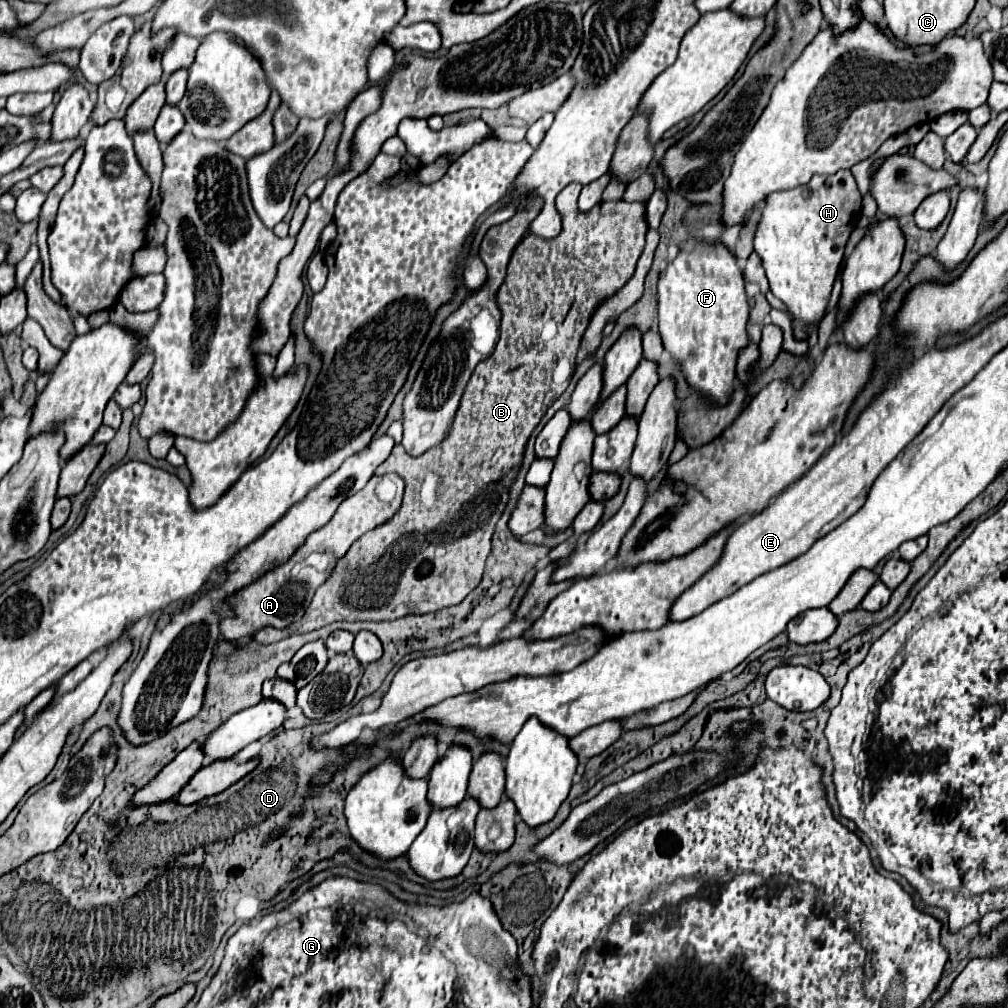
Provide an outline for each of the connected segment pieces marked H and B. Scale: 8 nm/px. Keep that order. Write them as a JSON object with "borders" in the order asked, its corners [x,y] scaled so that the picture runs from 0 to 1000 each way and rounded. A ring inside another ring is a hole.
{"borders":[[[[833,168],[823,176],[810,174],[802,184],[780,191],[766,191],[760,197],[748,247],[756,255],[764,289],[780,303],[786,314],[786,328],[792,338],[802,338],[802,324],[812,322],[819,311],[837,245],[849,225],[853,209],[855,193],[843,168]]],[[[565,182],[554,193],[552,205],[558,213],[558,229],[550,237],[538,237],[524,231],[508,251],[502,279],[494,289],[494,303],[498,307],[496,336],[490,350],[472,362],[442,436],[427,443],[417,453],[407,453],[398,440],[393,440],[385,455],[373,465],[372,471],[394,469],[401,473],[403,485],[395,509],[381,521],[365,527],[365,531],[359,531],[333,559],[327,574],[315,582],[300,618],[292,618],[286,624],[258,624],[254,628],[254,636],[274,638],[284,630],[317,624],[331,616],[381,616],[397,614],[401,610],[431,608],[458,598],[458,594],[474,582],[486,549],[486,533],[502,503],[508,477],[518,459],[522,438],[540,414],[542,406],[562,388],[569,370],[575,336],[589,309],[597,299],[609,295],[611,289],[625,279],[631,259],[639,247],[639,233],[643,229],[639,201],[621,201],[615,197],[575,209],[571,201],[573,193],[573,182]],[[597,205],[609,205],[611,211],[597,211]],[[421,557],[429,559],[429,566],[417,570],[415,563]]]]}

